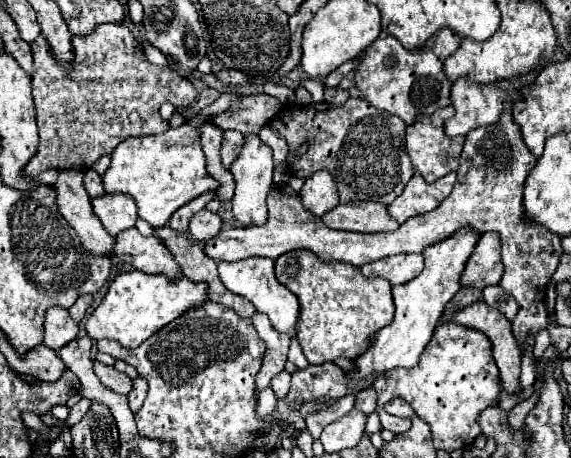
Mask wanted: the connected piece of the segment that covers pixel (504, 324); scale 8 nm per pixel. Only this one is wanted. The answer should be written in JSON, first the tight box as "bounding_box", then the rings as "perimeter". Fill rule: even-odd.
{"bounding_box":[454,301,520,395],"perimeter":[[[484,301],[474,303],[458,313],[454,313],[454,323],[482,331],[492,343],[492,355],[500,369],[500,379],[504,391],[518,395],[518,375],[520,375],[520,347],[512,335],[510,321],[494,307]]]}

